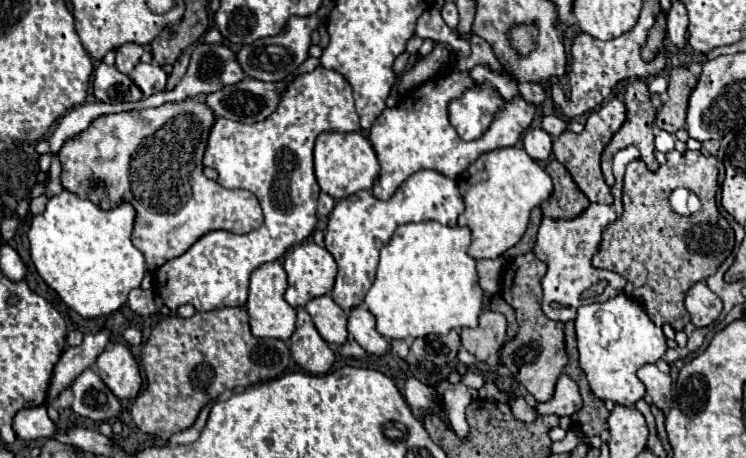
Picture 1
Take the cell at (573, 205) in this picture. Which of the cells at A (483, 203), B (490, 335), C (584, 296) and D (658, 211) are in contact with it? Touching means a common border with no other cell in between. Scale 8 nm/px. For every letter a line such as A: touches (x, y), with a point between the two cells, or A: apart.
A: touches (552, 185)
B: apart
C: touches (567, 218)
D: apart

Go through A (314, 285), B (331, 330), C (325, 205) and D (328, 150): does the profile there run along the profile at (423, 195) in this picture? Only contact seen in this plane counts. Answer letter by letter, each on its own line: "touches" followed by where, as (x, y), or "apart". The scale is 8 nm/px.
A: touches (336, 267)
B: touches (337, 303)
C: touches (332, 209)
D: touches (352, 193)

